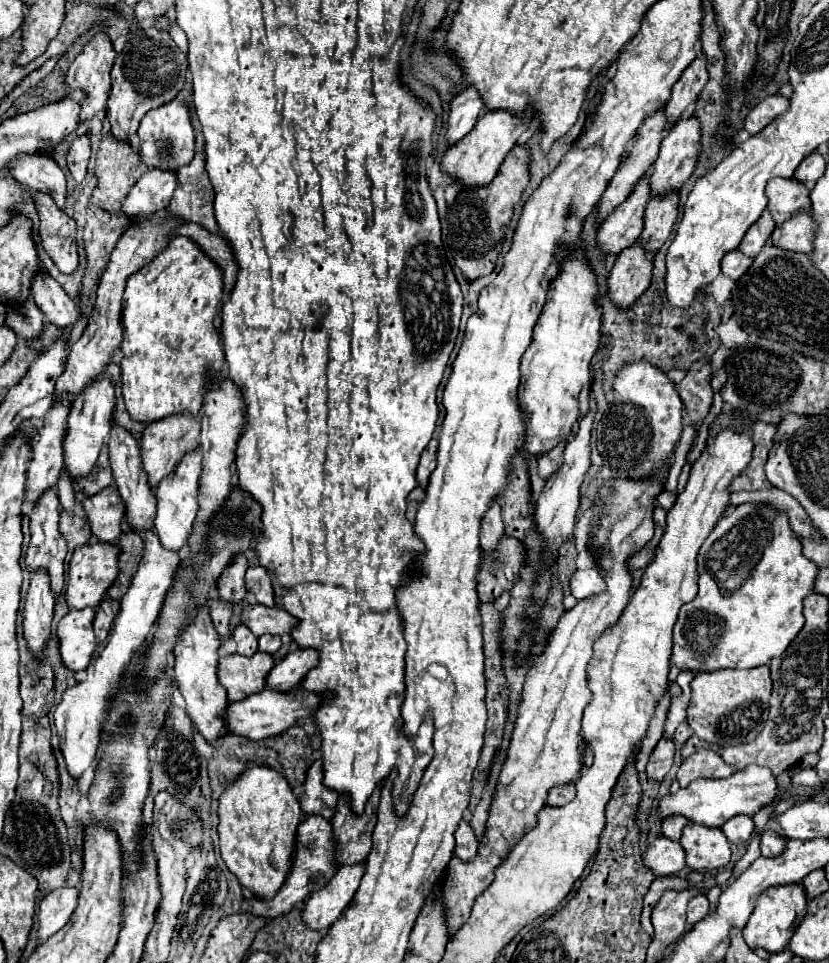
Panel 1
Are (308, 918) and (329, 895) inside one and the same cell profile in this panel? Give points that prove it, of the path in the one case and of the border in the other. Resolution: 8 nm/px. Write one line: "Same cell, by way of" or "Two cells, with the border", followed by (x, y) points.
Same cell, by way of (314, 905)

